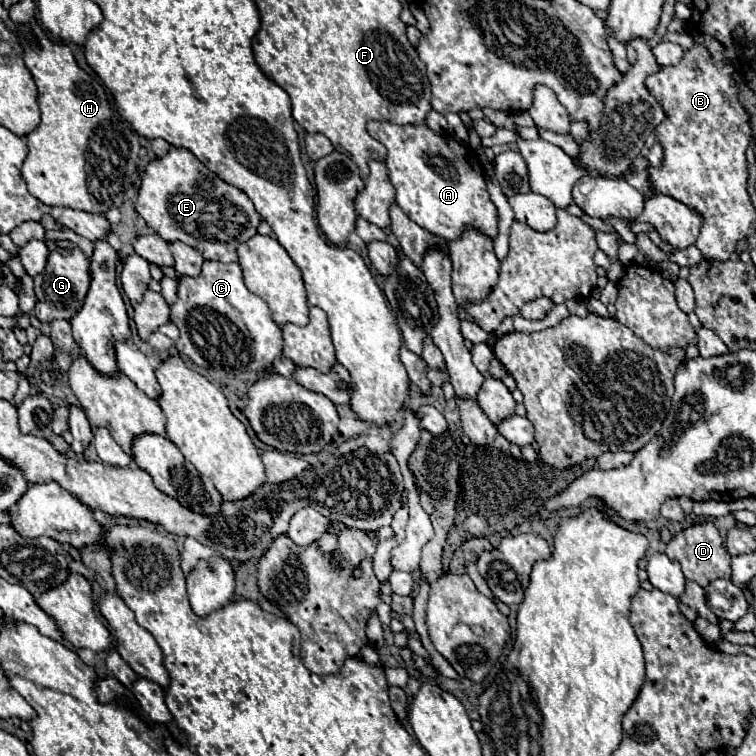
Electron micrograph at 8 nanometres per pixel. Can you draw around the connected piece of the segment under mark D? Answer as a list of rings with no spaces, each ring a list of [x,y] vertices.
[[[710,522],[686,528],[680,534],[676,534],[666,546],[666,556],[670,560],[680,562],[684,576],[692,582],[698,582],[700,586],[708,586],[716,578],[728,578],[730,554],[724,550],[724,538],[718,534],[714,524]]]

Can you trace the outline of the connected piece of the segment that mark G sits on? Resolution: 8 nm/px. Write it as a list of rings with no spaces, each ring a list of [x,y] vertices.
[[[74,248],[72,252],[60,254],[58,250],[50,252],[48,264],[42,274],[34,278],[34,290],[36,290],[36,318],[40,322],[52,322],[56,318],[60,320],[70,320],[84,304],[88,286],[90,286],[90,258],[80,250]]]

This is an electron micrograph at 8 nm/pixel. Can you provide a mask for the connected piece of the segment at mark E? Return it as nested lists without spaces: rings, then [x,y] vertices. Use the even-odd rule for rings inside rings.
[[[170,148],[164,158],[156,158],[146,166],[136,212],[166,242],[182,240],[206,260],[218,262],[238,262],[236,248],[256,234],[262,220],[242,190],[226,184],[186,148]]]

